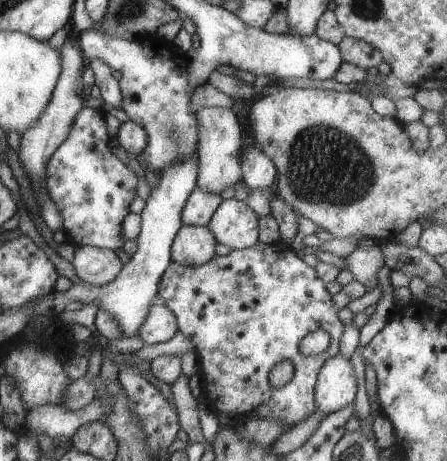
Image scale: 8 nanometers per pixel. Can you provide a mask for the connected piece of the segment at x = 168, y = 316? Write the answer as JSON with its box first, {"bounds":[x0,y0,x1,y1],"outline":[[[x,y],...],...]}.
{"bounds":[139,300,178,345],"outline":[[[155,300],[152,307],[148,309],[146,319],[140,325],[139,338],[143,344],[156,345],[170,340],[178,327],[174,315],[162,305],[160,300]]]}

